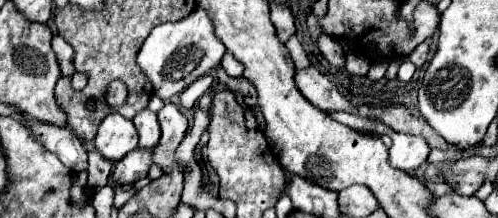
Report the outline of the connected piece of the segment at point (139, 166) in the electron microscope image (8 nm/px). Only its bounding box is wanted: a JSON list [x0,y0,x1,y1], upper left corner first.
[113,148,151,186]

